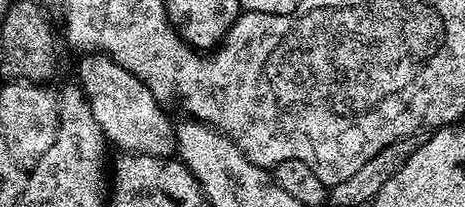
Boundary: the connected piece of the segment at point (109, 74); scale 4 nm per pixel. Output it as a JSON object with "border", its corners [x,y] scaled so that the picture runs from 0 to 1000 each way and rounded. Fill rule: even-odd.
{"border":[[[200,246],[183,261],[166,324],[166,406],[178,444],[200,575],[209,575],[209,614],[228,652],[232,686],[247,700],[265,739],[301,739],[323,758],[368,758],[378,734],[376,710],[376,604],[372,585],[351,551],[353,512],[333,473],[329,440],[303,401],[290,362],[269,343],[269,324],[254,314],[243,280],[226,256]]]}

